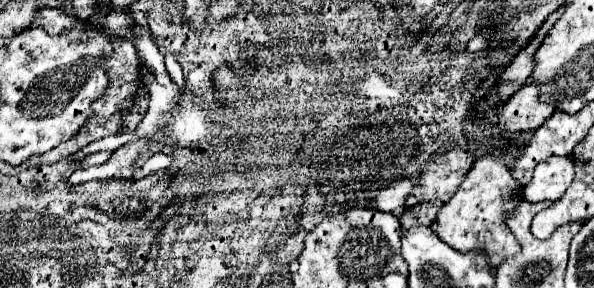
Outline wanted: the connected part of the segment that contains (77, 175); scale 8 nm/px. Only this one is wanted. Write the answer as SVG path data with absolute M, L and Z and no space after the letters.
M136 139L112 153L112 157L100 165L90 169L78 169L70 175L70 183L86 183L86 181L108 181L108 179L130 179L138 167L142 167L154 153L162 149L160 139Z

